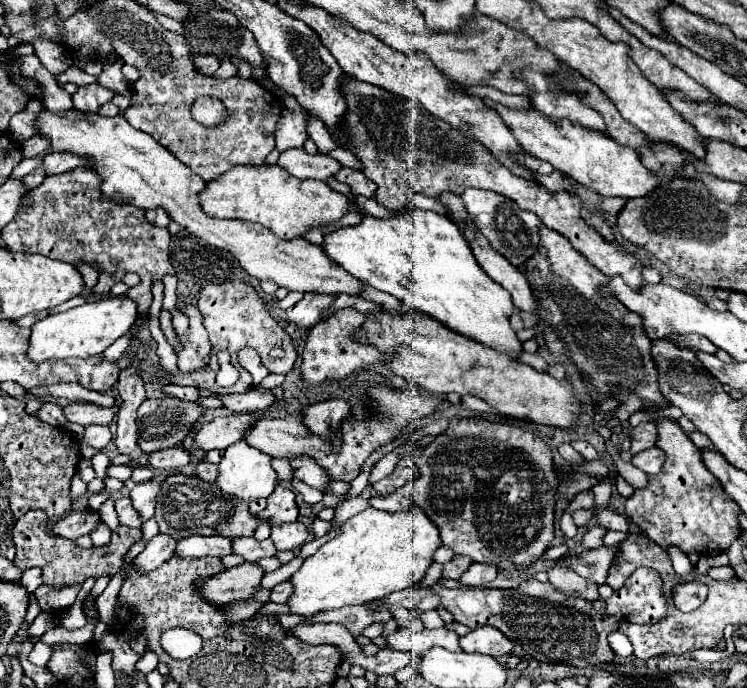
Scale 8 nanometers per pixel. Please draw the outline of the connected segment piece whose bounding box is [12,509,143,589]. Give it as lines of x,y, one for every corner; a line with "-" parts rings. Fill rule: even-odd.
32,509
28,513
24,513
16,525
14,525
14,545
16,545
16,559
14,565
20,571
26,571
30,567
40,567
42,569
42,581
52,587
52,589
62,589
68,585
82,585
88,577
102,577
102,575
116,575
122,569
122,561
124,561
124,553
128,553
128,549
142,538
143,532
141,528
124,527
118,525
112,531
112,541
104,547
90,547
90,549
82,549
78,547
74,541
66,541
66,539
58,539
56,535
50,535
48,529
48,517
44,511

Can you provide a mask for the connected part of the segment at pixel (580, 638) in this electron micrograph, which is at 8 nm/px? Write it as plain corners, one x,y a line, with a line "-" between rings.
640,567
628,577
620,591
596,601
588,601
580,595
564,595
550,583
540,583
534,577
522,581
516,589
446,589
440,585
432,585
432,589
442,595
442,607
454,615
456,623
464,623
470,629
484,625
496,627
540,663
592,667
614,661
616,653
610,649
606,637
616,631
624,619
630,623
652,623
666,613
666,599
660,585
662,579
658,573

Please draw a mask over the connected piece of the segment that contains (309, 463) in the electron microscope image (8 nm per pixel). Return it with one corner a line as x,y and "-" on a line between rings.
292,459
290,465
292,465
296,477
314,489
322,491
322,487
326,487
326,481
330,481
330,479
326,479
326,471
322,471
322,467
318,467
318,463
314,463
314,459

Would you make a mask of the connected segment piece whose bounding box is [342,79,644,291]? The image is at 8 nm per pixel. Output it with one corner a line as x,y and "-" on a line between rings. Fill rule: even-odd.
354,79
354,87
342,87
342,91
348,103
344,129
354,137
354,141
348,143
348,149
360,157
364,163
362,171
378,185
376,201
380,205
394,211
404,211
410,203
412,191
434,197
444,191
462,195
468,187
488,189
512,199
524,211
534,211
546,227
562,233
572,247
604,275
620,275
632,291
640,291
644,287
644,263
636,257
636,247
622,239
618,229
614,229
614,241
608,241
594,227
590,227
580,215
582,201
578,197
566,191
546,191
542,185
514,175
486,147
482,147
482,143
468,137
464,131
450,127
446,121
436,119
414,99
406,99
358,79

